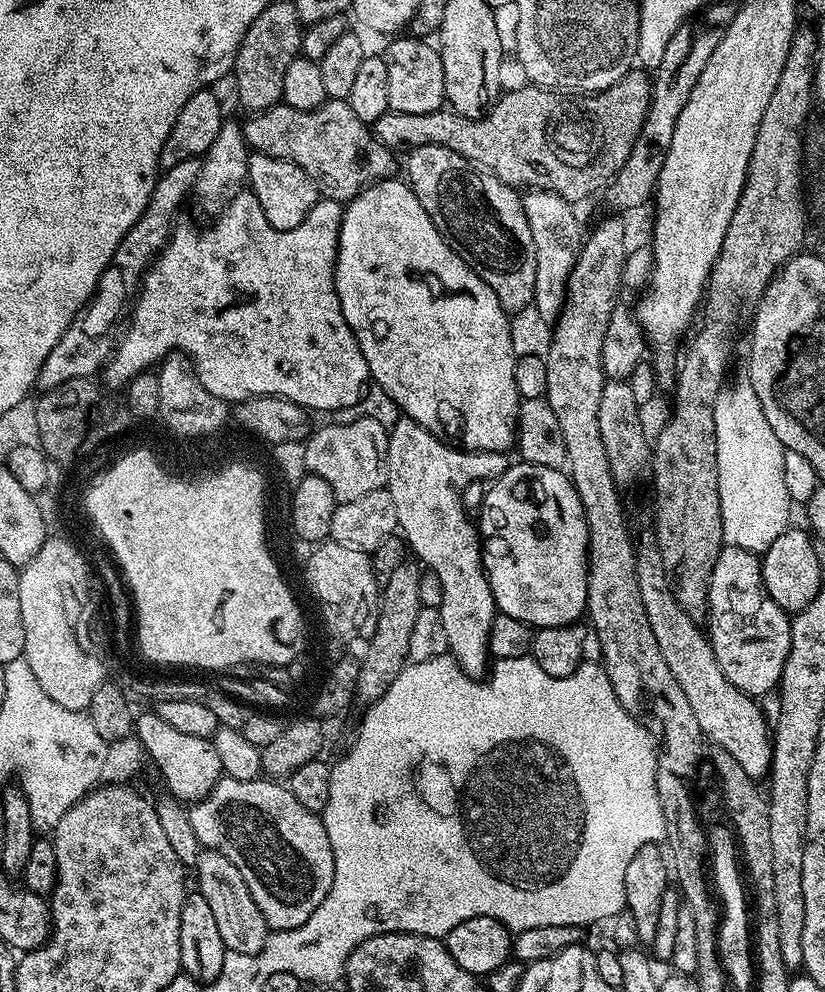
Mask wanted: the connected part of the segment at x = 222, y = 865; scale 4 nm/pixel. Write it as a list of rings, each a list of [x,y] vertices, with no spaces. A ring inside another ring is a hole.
[[[201,851],[194,873],[196,873],[195,887],[206,898],[210,911],[214,914],[218,926],[218,934],[222,934],[225,949],[238,954],[258,954],[268,942],[270,931],[262,910],[254,902],[250,890],[246,886],[246,878],[238,874],[238,866],[230,862],[220,852]]]

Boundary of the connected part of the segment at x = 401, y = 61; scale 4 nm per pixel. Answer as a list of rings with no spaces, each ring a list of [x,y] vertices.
[[[411,34],[392,38],[382,49],[388,72],[389,109],[402,114],[430,114],[445,107],[444,71],[439,47],[428,45],[429,41]]]

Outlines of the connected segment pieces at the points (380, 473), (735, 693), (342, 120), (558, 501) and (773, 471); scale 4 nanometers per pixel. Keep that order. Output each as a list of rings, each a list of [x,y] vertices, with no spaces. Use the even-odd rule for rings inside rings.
[[[359,417],[342,425],[326,424],[303,441],[305,469],[326,481],[341,504],[354,502],[354,498],[362,498],[362,494],[370,494],[370,490],[387,488],[389,429],[370,417]]]
[[[648,534],[641,540],[639,537],[636,544],[636,577],[638,578],[640,597],[646,610],[646,618],[650,622],[650,630],[654,630],[654,638],[658,638],[658,650],[662,654],[662,658],[666,658],[666,666],[670,666],[670,674],[674,674],[674,678],[678,678],[678,686],[682,686],[682,694],[686,694],[686,698],[690,702],[690,710],[694,710],[694,718],[698,718],[701,733],[707,739],[709,736],[715,747],[726,750],[726,754],[738,758],[738,766],[742,766],[742,770],[746,770],[746,774],[750,774],[753,780],[763,781],[772,766],[770,725],[765,722],[759,703],[742,690],[738,690],[738,686],[734,686],[726,678],[726,674],[722,674],[722,666],[718,666],[718,662],[714,658],[712,641],[708,639],[705,629],[697,621],[692,620],[690,614],[686,614],[686,610],[682,610],[672,589],[672,584],[668,581],[666,570],[662,566],[662,554],[656,545],[655,535]]]
[[[327,99],[314,110],[294,110],[294,106],[281,102],[247,118],[242,127],[249,149],[289,160],[306,170],[323,199],[347,202],[369,184],[387,180],[395,173],[393,149],[377,140],[375,131],[350,110],[347,100]]]
[[[516,462],[509,466],[506,474],[502,474],[497,480],[491,481],[487,488],[488,493],[484,496],[484,509],[480,512],[480,520],[478,516],[478,531],[483,537],[484,573],[488,575],[497,613],[510,618],[518,618],[518,622],[526,622],[536,630],[577,623],[585,615],[588,606],[588,526],[582,510],[582,502],[578,498],[571,479],[559,468]]]
[[[740,378],[736,385],[720,393],[720,401],[716,403],[716,445],[718,446],[718,498],[722,506],[722,534],[725,545],[733,544],[742,550],[762,554],[790,527],[788,520],[794,511],[792,499],[786,494],[786,481],[782,475],[782,458],[785,447],[770,430],[770,422],[766,422],[766,414],[762,414],[762,406],[758,402],[758,394],[754,394],[754,386],[746,378]]]

